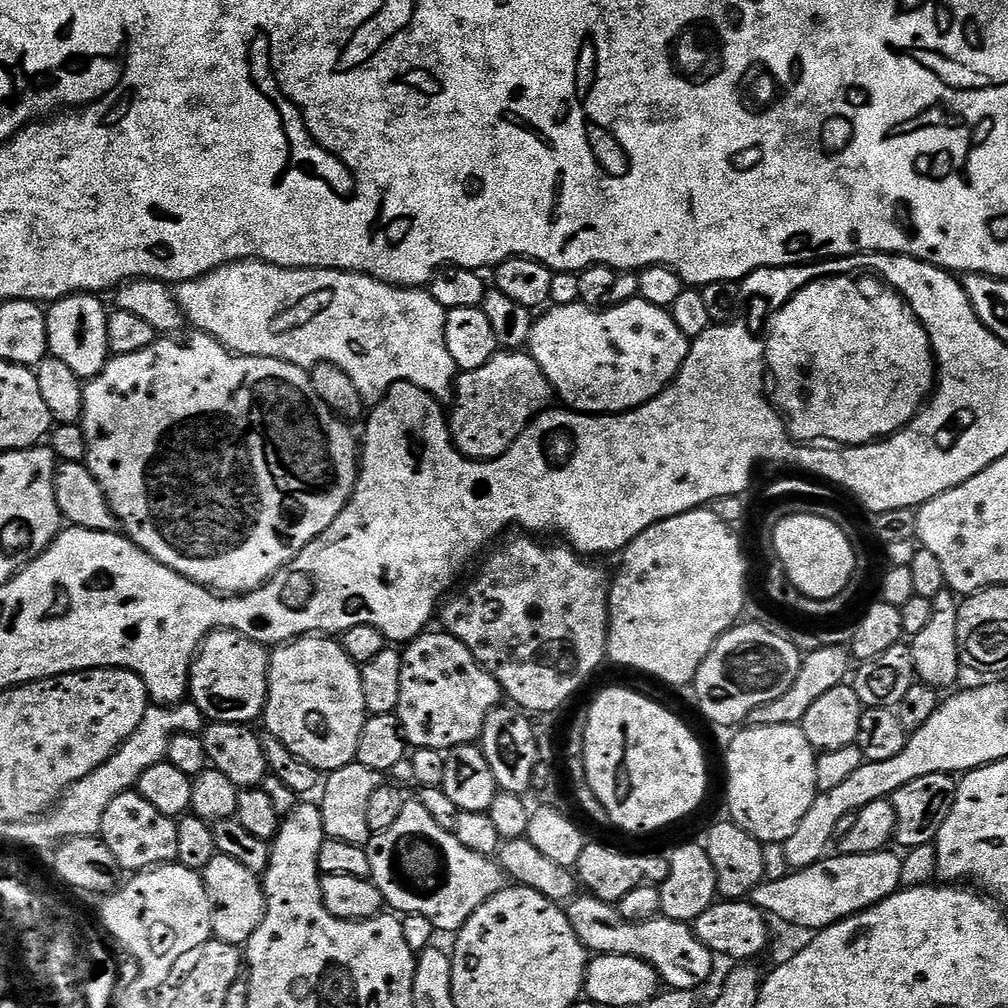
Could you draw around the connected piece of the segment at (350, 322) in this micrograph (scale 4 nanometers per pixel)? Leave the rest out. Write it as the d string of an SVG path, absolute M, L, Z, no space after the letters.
M238 260L235 264L227 264L225 268L216 268L210 274L198 277L197 280L185 280L175 289L176 300L184 312L185 321L195 331L206 336L213 336L223 348L237 356L269 356L275 360L285 360L297 364L299 368L311 370L316 364L333 364L342 370L342 374L350 377L350 382L358 386L358 394L362 394L365 405L375 406L381 398L398 382L405 380L422 390L426 390L437 400L444 402L453 395L458 369L454 358L450 358L450 350L446 346L446 318L448 313L438 302L434 302L431 291L420 288L397 288L394 284L387 284L376 280L373 276L366 276L362 272L343 272L333 268L279 268L273 264L266 264L262 260Z

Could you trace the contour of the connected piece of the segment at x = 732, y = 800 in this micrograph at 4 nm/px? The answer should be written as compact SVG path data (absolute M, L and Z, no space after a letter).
M762 724L740 731L728 744L728 812L732 815L729 816L731 823L749 832L765 846L783 846L790 834L798 830L798 822L806 818L806 810L810 810L818 795L814 778L818 753L795 724Z

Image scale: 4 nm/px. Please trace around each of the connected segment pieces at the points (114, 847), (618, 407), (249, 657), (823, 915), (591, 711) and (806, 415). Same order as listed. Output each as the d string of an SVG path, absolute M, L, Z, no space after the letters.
M133 790L118 794L118 798L114 798L110 806L106 806L98 839L107 846L110 854L114 854L118 866L125 873L135 874L176 860L178 823L173 817L162 814L162 810L150 806L146 798L142 798L139 792Z
M639 298L603 310L588 308L579 302L552 306L544 314L533 323L526 348L546 374L558 400L560 396L559 403L574 412L619 414L640 408L676 379L688 357L690 337L678 330L671 311Z
M212 632L204 639L200 651L192 662L188 674L188 690L191 703L198 706L198 710L209 721L218 724L251 725L251 720L259 721L264 715L264 707L268 701L268 661L270 652L265 645L254 642L237 632Z
M892 850L857 856L835 855L821 858L808 868L789 871L789 876L781 880L769 879L758 885L751 894L751 903L769 917L777 916L776 920L781 924L823 930L847 916L857 916L901 891L903 859L899 855L896 857Z
M608 688L592 705L586 709L588 721L586 722L586 734L584 735L584 765L586 766L586 778L602 806L606 806L609 821L617 824L624 832L656 832L667 824L676 824L683 816L688 816L704 800L708 792L708 764L704 761L704 752L696 741L696 736L671 712L660 704L655 704L648 696L640 692L631 692L628 688Z
M833 277L821 278L808 284L802 290L798 290L777 312L773 312L768 317L766 321L766 372L770 377L770 399L776 411L784 417L792 439L797 442L833 440L836 443L833 445L836 446L871 444L899 432L916 417L922 405L929 399L938 375L928 332L912 315L903 295L898 298L877 297L873 301L861 301L856 291L853 290L852 284L846 280L835 280Z

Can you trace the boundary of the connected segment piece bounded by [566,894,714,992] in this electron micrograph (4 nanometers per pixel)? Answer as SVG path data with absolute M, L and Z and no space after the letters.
M591 894L577 895L567 905L566 911L570 926L574 926L574 934L578 934L578 938L583 942L589 953L638 958L642 962L649 964L660 975L661 981L669 989L677 988L678 990L686 990L687 992L700 990L700 987L712 976L712 960L714 961L714 954L709 948L702 946L702 942L688 924L671 920L662 914L654 917L653 920L633 922L633 920L622 918L617 905L602 902L598 897Z

